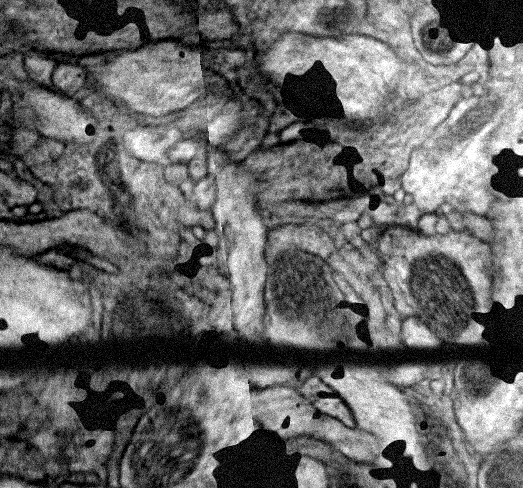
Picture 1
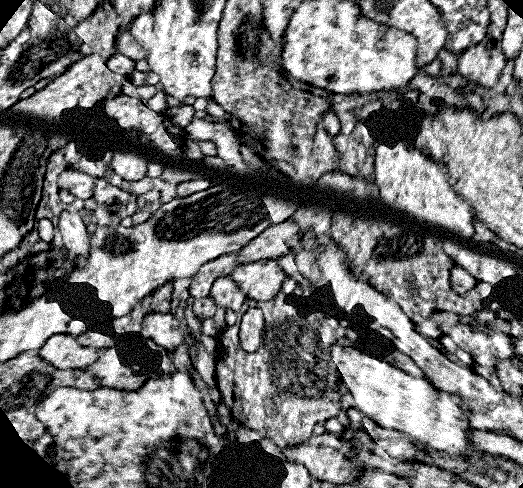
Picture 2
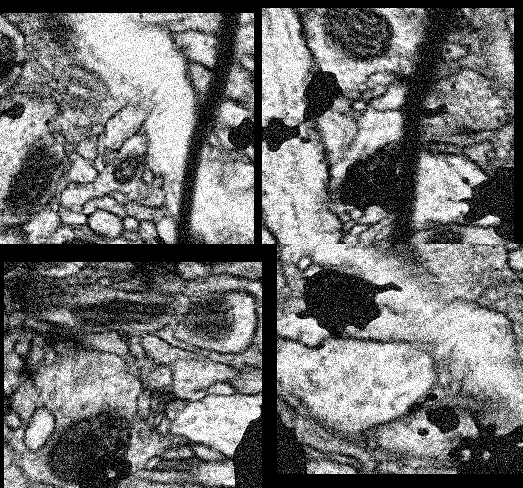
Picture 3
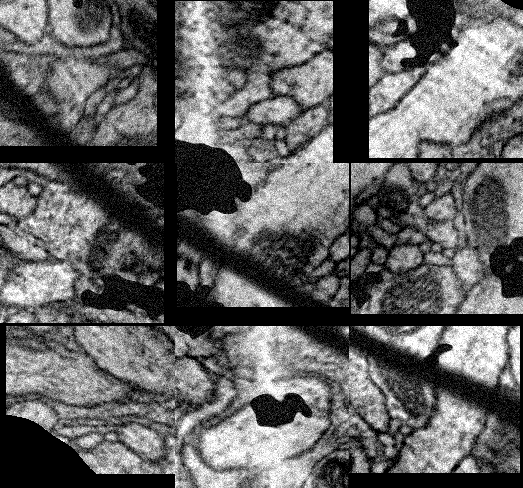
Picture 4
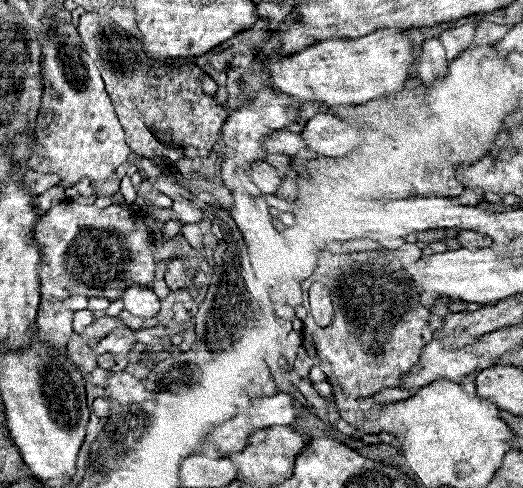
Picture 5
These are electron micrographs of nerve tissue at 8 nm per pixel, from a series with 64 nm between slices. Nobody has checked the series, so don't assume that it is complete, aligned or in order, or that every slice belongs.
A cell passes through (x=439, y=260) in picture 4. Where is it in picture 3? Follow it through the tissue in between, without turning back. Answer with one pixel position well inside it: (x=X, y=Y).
(x=69, y=218)

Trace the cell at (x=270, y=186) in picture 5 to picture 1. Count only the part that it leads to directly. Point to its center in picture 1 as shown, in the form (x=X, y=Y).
(x=203, y=194)

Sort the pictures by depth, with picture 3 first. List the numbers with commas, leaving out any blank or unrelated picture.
3, 4, 1, 2, 5

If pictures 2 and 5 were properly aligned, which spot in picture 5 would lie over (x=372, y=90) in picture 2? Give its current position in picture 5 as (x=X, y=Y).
(x=225, y=39)

